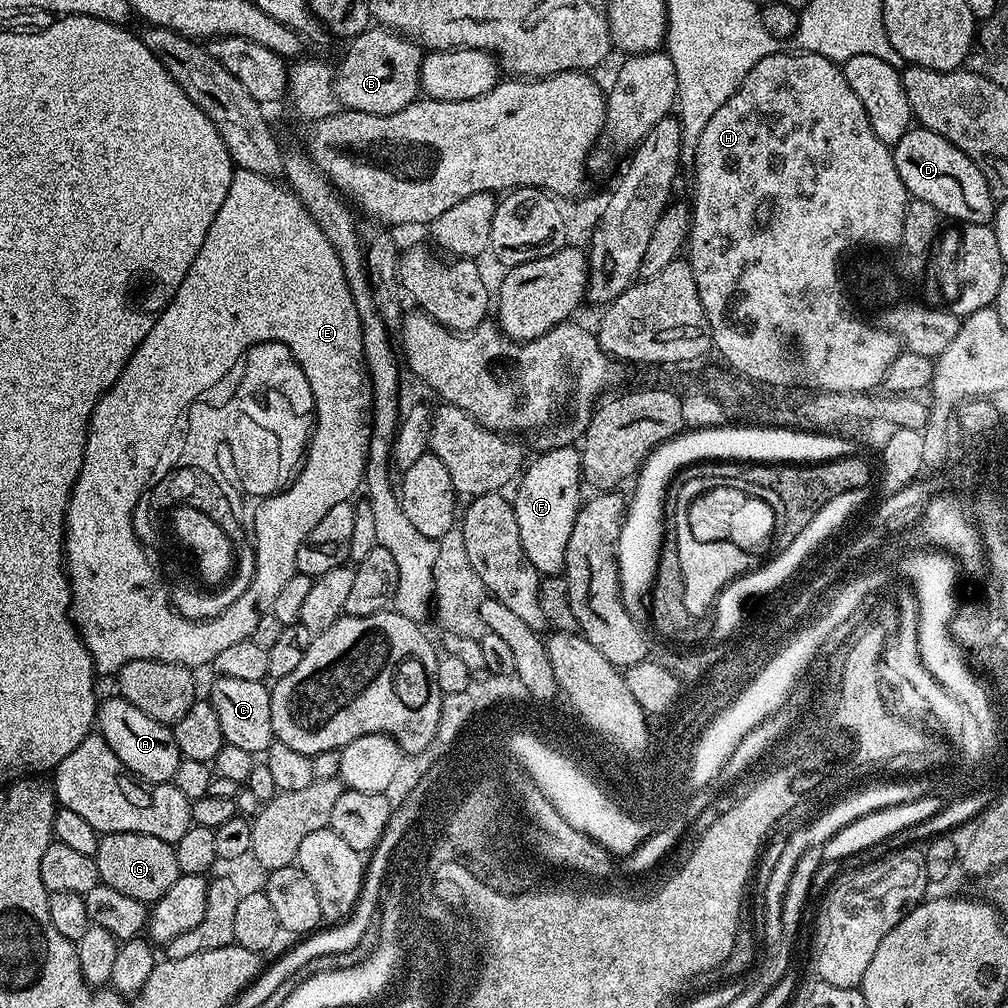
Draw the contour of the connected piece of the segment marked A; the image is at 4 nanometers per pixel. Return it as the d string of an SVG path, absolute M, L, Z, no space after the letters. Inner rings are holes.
M113 694L109 700L99 701L95 727L99 736L106 738L106 746L118 754L133 776L148 784L167 784L174 778L174 770L178 770L182 757L169 725L154 722L150 714L142 714L138 706L130 706L123 696Z

